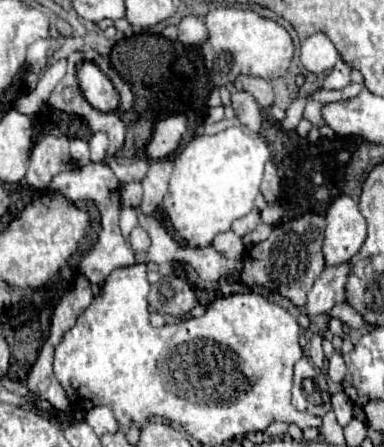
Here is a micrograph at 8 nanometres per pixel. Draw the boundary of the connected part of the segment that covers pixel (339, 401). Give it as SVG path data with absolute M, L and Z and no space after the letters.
M338 391L338 393L334 393L332 395L332 409L334 409L334 413L336 413L336 419L338 419L338 423L344 427L348 421L350 421L350 411L348 411L348 403L352 403L350 399L348 399L348 395L344 393L344 391Z

